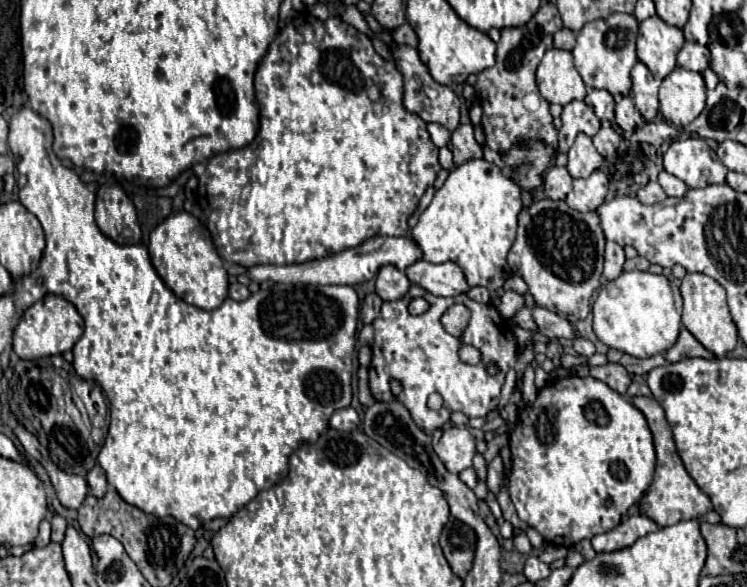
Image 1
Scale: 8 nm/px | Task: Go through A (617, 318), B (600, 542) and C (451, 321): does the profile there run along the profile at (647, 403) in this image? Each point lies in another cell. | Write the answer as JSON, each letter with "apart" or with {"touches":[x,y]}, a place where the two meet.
{"A":"apart","B":{"touches":[651,519]},"C":"apart"}

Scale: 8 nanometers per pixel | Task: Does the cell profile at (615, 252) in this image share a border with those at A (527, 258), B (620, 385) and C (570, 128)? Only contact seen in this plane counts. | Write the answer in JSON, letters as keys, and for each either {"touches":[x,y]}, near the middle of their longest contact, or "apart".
{"A":{"touches":[603,261]},"B":"apart","C":"apart"}

